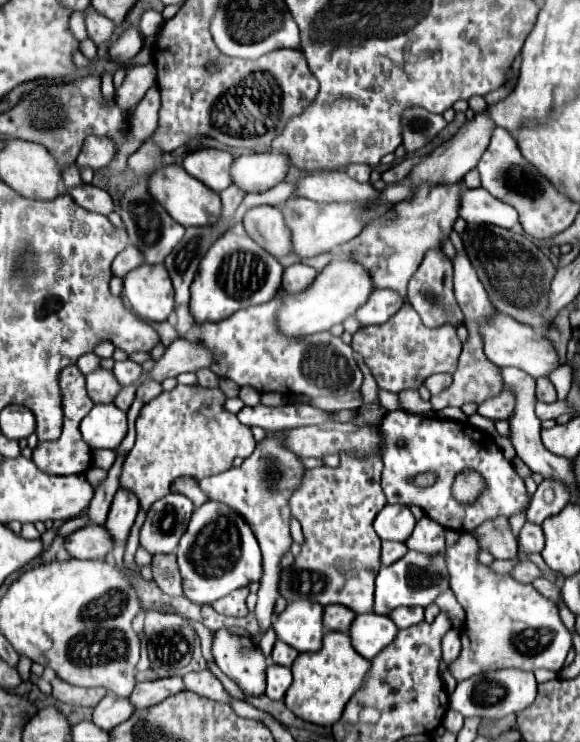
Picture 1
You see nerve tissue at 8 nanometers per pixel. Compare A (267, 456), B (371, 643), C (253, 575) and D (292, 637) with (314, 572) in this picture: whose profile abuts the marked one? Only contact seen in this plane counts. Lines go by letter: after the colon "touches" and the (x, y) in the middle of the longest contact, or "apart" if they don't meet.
A: touches (292, 493)
B: touches (365, 612)
C: apart
D: touches (308, 600)

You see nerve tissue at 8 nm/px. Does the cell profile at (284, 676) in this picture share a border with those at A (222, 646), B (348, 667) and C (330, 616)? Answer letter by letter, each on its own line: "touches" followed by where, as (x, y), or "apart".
A: touches (265, 677)
B: touches (291, 683)
C: apart

